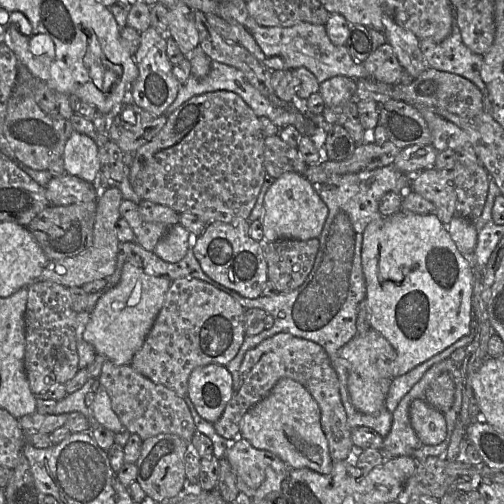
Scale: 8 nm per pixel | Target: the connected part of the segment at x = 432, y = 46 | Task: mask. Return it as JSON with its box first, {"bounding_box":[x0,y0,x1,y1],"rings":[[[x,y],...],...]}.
{"bounding_box":[419,18,491,113],"rings":[[[455,18],[450,35],[442,42],[436,43],[429,38],[421,38],[419,41],[428,67],[454,73],[473,82],[483,94],[484,109],[491,113],[488,91],[481,78],[484,55],[472,52],[463,43]]]}

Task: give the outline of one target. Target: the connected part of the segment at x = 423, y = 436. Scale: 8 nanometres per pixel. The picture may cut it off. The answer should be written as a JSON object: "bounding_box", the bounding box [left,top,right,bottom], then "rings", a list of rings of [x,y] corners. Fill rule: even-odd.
{"bounding_box":[409,398,447,445],"rings":[[[417,398],[409,409],[410,421],[419,440],[425,445],[438,445],[447,435],[446,418],[426,400]]]}

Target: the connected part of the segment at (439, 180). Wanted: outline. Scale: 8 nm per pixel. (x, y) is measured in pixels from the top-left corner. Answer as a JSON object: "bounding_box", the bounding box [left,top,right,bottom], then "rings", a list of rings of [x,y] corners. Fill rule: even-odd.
{"bounding_box":[410,169,457,227],"rings":[[[424,169],[411,177],[410,188],[435,205],[437,217],[447,227],[455,216],[457,201],[452,172]]]}

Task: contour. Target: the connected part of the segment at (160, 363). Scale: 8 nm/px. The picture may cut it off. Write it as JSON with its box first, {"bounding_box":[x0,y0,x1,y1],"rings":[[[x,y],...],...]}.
{"bounding_box":[130,278,245,398],"rings":[[[179,278],[167,290],[155,323],[130,365],[136,372],[173,390],[181,398],[189,397],[188,380],[191,372],[208,364],[226,366],[237,355],[245,337],[245,308],[237,300],[202,280]]]}

